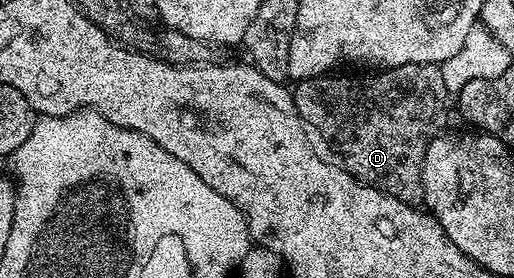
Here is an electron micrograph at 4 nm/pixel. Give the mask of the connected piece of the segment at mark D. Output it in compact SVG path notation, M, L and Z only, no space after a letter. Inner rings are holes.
M435 65L392 67L380 75L383 76L379 83L351 84L347 79L328 78L327 87L318 87L315 81L296 82L293 87L295 108L308 128L316 127L335 146L342 166L350 175L397 197L402 203L419 205L423 203L421 173L425 165L425 149L429 149L435 136L444 130L443 122L447 119L449 92L445 89L445 77Z

